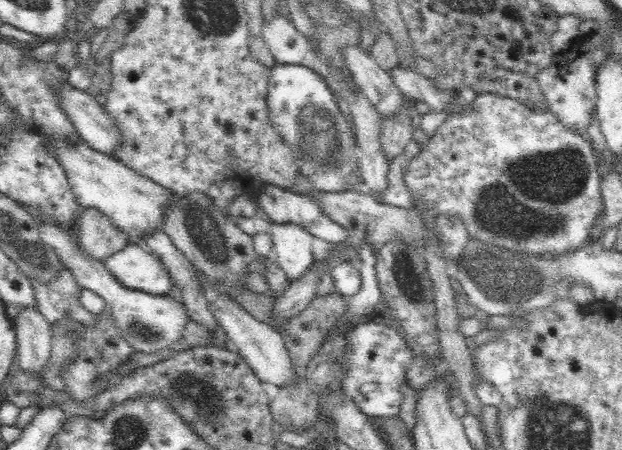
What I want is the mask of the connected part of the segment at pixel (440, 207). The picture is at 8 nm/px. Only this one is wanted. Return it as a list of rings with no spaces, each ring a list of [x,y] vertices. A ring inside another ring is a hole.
[[[485,92],[477,96],[469,109],[445,115],[444,121],[438,126],[438,130],[432,135],[428,144],[410,160],[404,179],[406,179],[406,185],[412,191],[414,204],[428,205],[428,209],[432,211],[434,216],[446,213],[450,217],[462,219],[468,229],[468,233],[470,233],[470,237],[488,245],[520,253],[530,253],[538,255],[538,257],[543,257],[544,255],[556,255],[558,257],[562,253],[570,253],[574,249],[580,248],[584,241],[590,240],[590,230],[592,230],[596,218],[604,212],[604,199],[602,198],[600,172],[598,172],[596,156],[597,154],[594,152],[594,147],[592,147],[590,140],[582,137],[578,130],[570,129],[570,127],[562,124],[562,121],[556,119],[556,115],[548,107],[534,109],[520,100]]]

